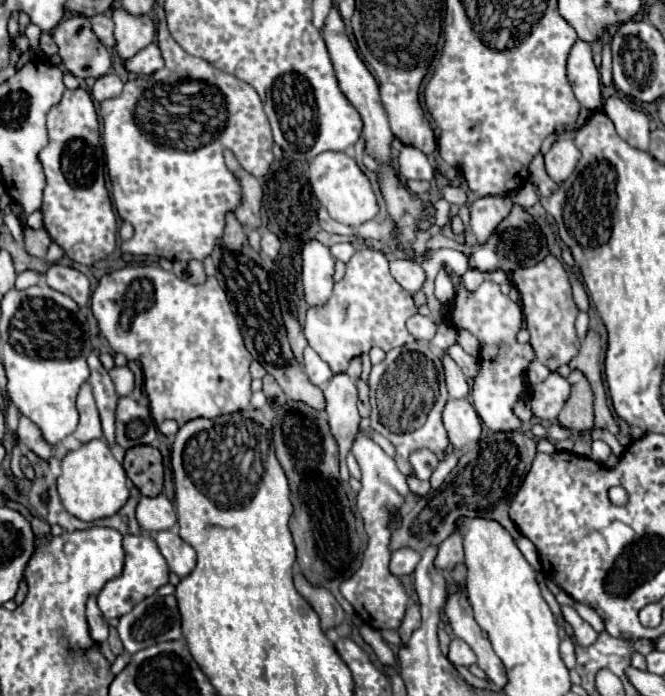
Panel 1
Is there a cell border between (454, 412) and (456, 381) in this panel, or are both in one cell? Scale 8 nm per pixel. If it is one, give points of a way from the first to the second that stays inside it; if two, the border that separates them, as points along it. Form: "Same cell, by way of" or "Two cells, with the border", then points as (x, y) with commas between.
Two cells, with the border (449, 399), (470, 400)

